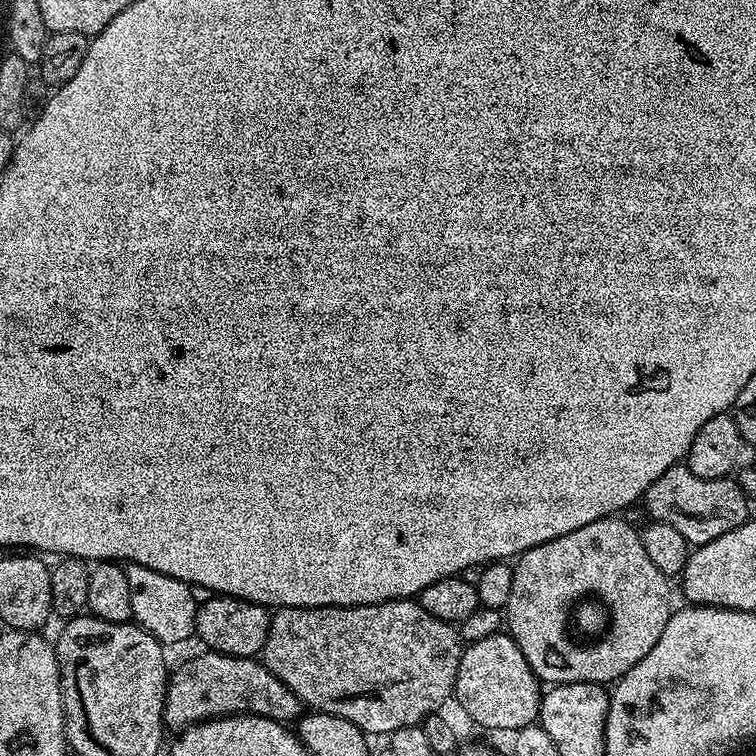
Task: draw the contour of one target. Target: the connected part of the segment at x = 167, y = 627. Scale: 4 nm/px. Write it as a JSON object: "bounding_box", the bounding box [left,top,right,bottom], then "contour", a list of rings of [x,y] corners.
{"bounding_box":[125,564,199,646],"contour":[[[128,564],[125,572],[130,587],[131,612],[135,623],[165,646],[180,644],[195,635],[199,605],[192,594],[191,585],[137,564]]]}

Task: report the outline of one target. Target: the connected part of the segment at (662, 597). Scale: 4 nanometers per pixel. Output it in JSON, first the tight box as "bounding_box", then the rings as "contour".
{"bounding_box":[506,515,670,686],"contour":[[[619,515],[603,516],[600,520],[590,522],[586,526],[578,526],[578,530],[570,530],[566,534],[562,534],[558,538],[554,538],[550,542],[542,542],[538,546],[534,546],[530,550],[526,550],[515,561],[512,569],[512,577],[514,578],[514,586],[510,586],[510,602],[506,609],[506,628],[510,633],[513,642],[518,646],[518,650],[522,650],[522,654],[526,658],[526,662],[530,662],[530,670],[536,675],[537,680],[543,682],[548,686],[555,686],[557,684],[577,684],[578,682],[586,682],[587,684],[603,684],[605,686],[611,685],[613,682],[620,679],[629,672],[635,664],[642,662],[642,658],[646,658],[646,654],[650,654],[650,650],[654,650],[654,646],[658,642],[658,638],[662,638],[662,630],[666,630],[666,622],[670,615],[670,607],[668,608],[668,584],[670,584],[669,577],[662,574],[662,570],[658,570],[658,566],[654,566],[654,562],[650,562],[650,557],[646,555],[646,549],[642,546],[642,538],[639,531],[635,527],[627,524]]]}

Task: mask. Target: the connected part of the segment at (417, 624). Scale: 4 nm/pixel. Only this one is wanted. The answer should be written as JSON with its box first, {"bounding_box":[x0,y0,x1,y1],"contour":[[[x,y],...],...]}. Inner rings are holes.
{"bounding_box":[262,599,462,734],"contour":[[[415,599],[387,600],[377,604],[355,604],[349,608],[281,608],[272,616],[272,624],[268,628],[268,637],[264,643],[262,662],[279,678],[294,694],[300,688],[316,688],[316,684],[356,684],[362,688],[362,700],[370,690],[374,698],[376,694],[386,690],[388,686],[396,686],[400,682],[408,682],[410,678],[418,680],[418,692],[404,694],[404,700],[390,700],[388,712],[360,712],[354,718],[354,726],[358,726],[365,734],[384,732],[391,734],[402,726],[420,724],[427,716],[433,715],[444,699],[453,695],[456,687],[456,675],[460,665],[462,641],[460,633],[453,625],[444,620],[434,618]]]}

